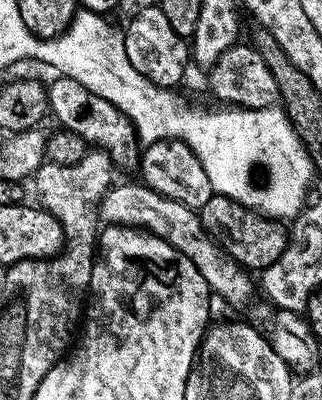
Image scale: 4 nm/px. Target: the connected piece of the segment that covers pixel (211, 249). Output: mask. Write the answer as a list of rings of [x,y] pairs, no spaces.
[[[122,183],[110,187],[98,204],[98,217],[101,222],[113,226],[141,227],[152,235],[160,236],[168,244],[174,245],[184,256],[189,257],[201,273],[210,291],[223,295],[229,306],[244,304],[255,293],[253,278],[229,259],[200,221],[195,208],[182,205],[176,199],[159,195],[144,183]]]

